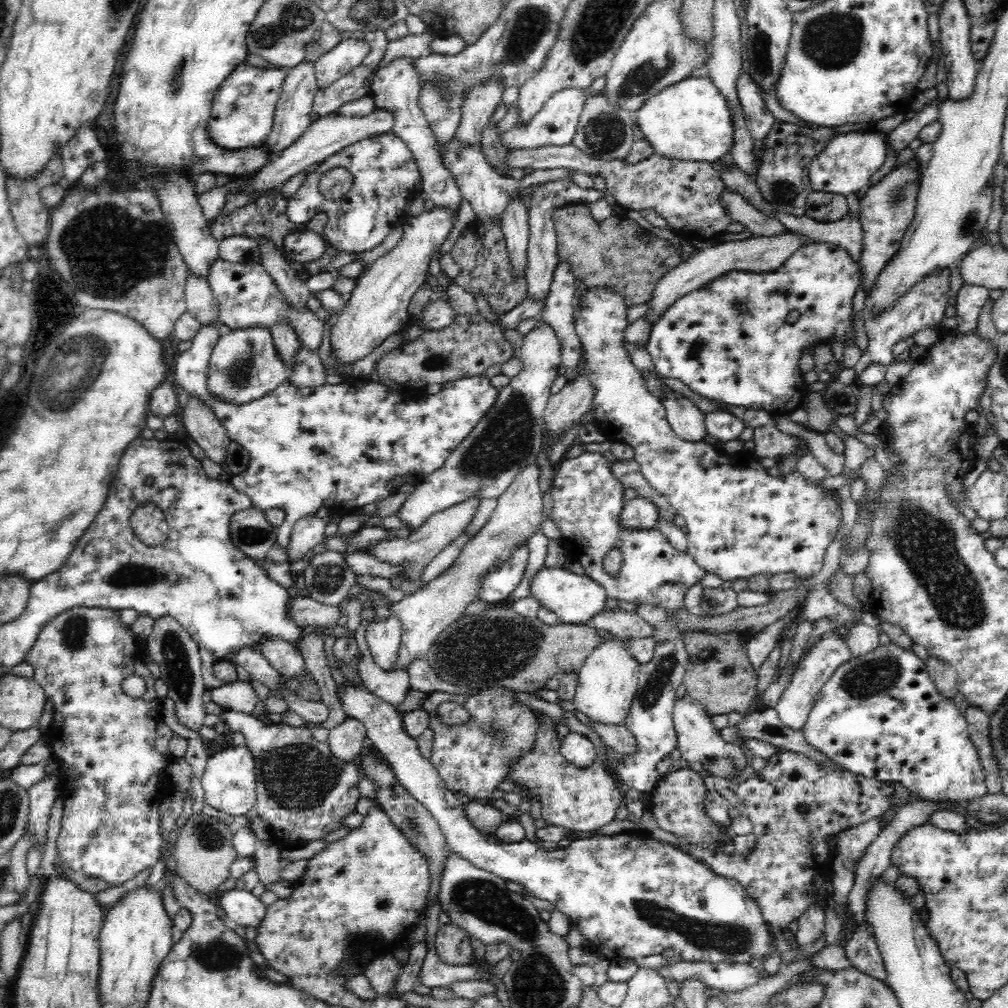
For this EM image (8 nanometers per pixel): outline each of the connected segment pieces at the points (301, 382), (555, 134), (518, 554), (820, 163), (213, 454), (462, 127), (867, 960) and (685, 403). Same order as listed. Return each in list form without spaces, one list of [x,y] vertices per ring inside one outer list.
[[[300,348],[292,360],[293,369],[289,376],[292,384],[298,387],[316,388],[327,383],[327,374],[317,352]]]
[[[565,88],[556,92],[545,103],[543,107],[533,116],[533,119],[527,125],[515,125],[508,130],[501,140],[505,146],[513,150],[537,149],[540,147],[563,147],[572,142],[578,116],[582,112],[582,104],[586,98],[585,89]]]
[[[520,544],[507,563],[491,570],[479,586],[479,599],[482,602],[507,602],[511,600],[512,591],[518,586],[528,560],[527,544]]]
[[[873,129],[840,133],[808,164],[809,181],[816,192],[838,194],[845,198],[851,194],[860,195],[870,186],[870,177],[884,164],[884,158],[886,158],[886,143],[882,133]]]
[[[190,400],[184,408],[184,420],[181,423],[187,437],[204,451],[206,458],[225,470],[226,455],[231,441],[211,409],[200,400]]]
[[[490,79],[485,85],[476,85],[461,105],[461,121],[455,130],[458,145],[480,145],[483,129],[500,104],[502,83]]]
[[[866,925],[860,926],[860,930],[853,932],[852,938],[846,944],[845,953],[856,970],[887,984],[887,972],[882,954],[876,940],[868,933]]]
[[[675,392],[664,400],[668,423],[672,431],[685,442],[700,444],[708,435],[706,416],[696,408],[693,402]]]

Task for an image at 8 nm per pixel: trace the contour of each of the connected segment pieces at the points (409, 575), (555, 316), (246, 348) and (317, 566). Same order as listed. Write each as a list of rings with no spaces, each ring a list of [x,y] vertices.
[[[468,499],[446,510],[434,513],[409,538],[395,537],[391,540],[380,540],[371,543],[362,552],[368,553],[368,555],[372,555],[378,561],[382,561],[388,565],[402,565],[404,578],[410,581],[410,583],[414,583],[414,588],[412,588],[410,594],[415,593],[424,587],[424,584],[421,584],[421,576],[428,563],[433,562],[438,553],[460,536],[466,526],[468,526],[468,522],[472,520],[472,516],[474,516],[474,512],[476,512],[478,502],[480,501],[480,499]]]
[[[558,262],[549,295],[545,298],[544,306],[539,313],[544,323],[550,325],[557,334],[562,364],[566,366],[567,382],[574,380],[580,373],[576,371],[576,364],[583,354],[579,336],[572,323],[572,302],[575,300],[576,280],[570,265]]]
[[[252,327],[229,330],[217,340],[208,365],[207,385],[210,395],[236,404],[256,401],[285,382],[286,367],[276,355],[276,347],[268,329]]]
[[[322,552],[312,556],[310,565],[301,573],[305,580],[307,596],[323,605],[342,607],[350,590],[350,586],[357,580],[357,574],[350,570],[344,563],[344,557],[340,552]]]

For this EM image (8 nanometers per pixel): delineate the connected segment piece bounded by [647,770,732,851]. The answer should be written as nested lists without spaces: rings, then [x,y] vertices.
[[[690,770],[667,772],[648,792],[648,810],[656,820],[658,828],[674,834],[687,845],[708,851],[723,850],[727,844],[732,844],[730,827],[721,828],[708,816],[704,803],[708,791],[698,773]]]

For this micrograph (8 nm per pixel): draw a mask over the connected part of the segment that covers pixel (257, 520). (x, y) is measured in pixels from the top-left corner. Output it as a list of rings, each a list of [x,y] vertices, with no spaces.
[[[252,506],[235,512],[228,529],[233,546],[253,561],[263,559],[277,543],[277,530],[266,521],[263,511]]]

